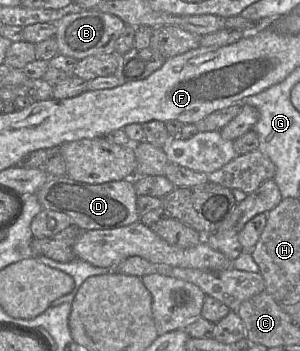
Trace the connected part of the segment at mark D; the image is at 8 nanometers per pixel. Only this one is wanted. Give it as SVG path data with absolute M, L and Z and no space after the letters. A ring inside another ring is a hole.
M60 147L47 149L47 160L40 169L49 176L49 180L36 192L42 207L68 215L71 223L82 230L111 229L139 221L133 179L102 184L76 181L66 175L66 162L60 153Z

